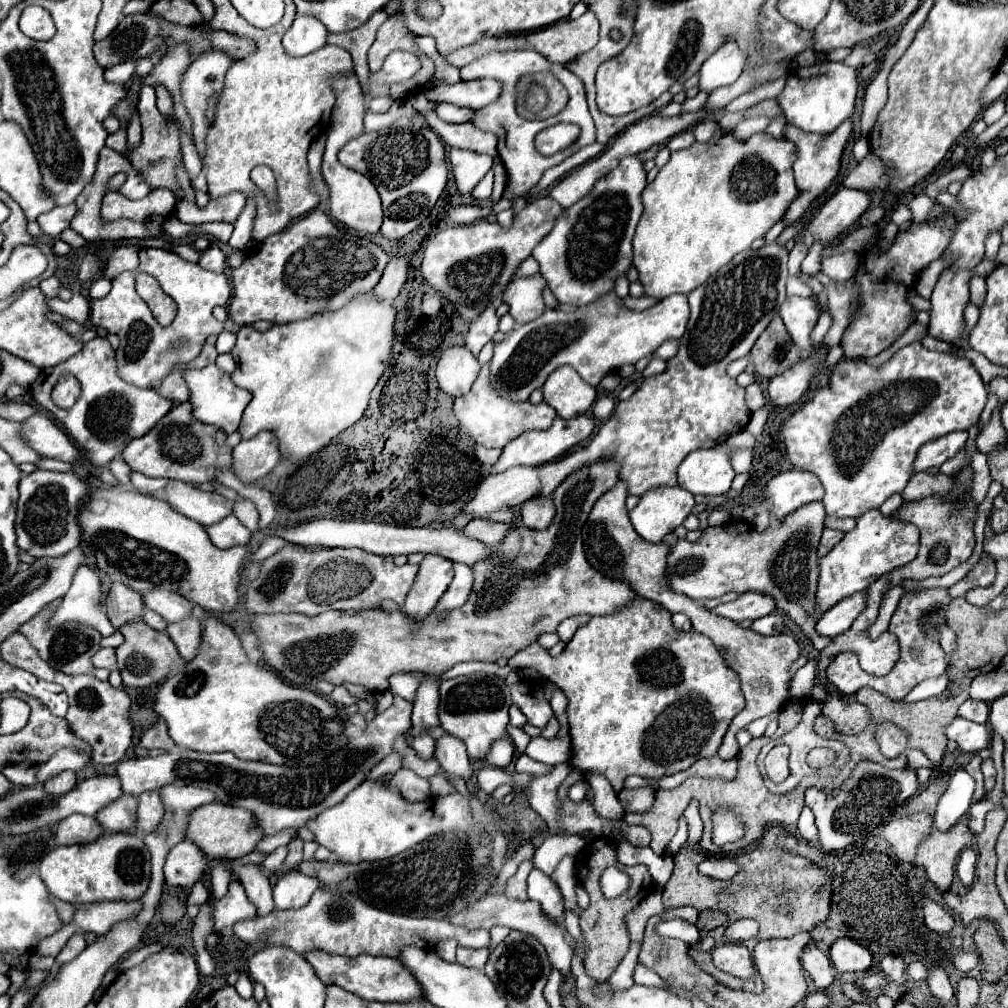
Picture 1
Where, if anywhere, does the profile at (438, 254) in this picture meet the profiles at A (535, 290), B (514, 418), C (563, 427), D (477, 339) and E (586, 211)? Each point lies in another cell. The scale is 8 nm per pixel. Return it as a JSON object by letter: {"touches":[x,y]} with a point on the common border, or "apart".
{"A":{"touches":[505,288]},"B":"apart","C":"apart","D":{"touches":[481,312]},"E":{"touches":[548,231]}}

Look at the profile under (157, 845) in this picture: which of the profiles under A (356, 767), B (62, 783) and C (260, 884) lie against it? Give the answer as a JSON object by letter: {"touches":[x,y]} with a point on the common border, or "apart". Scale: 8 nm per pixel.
{"A":{"touches":[192,786]},"B":"apart","C":"apart"}

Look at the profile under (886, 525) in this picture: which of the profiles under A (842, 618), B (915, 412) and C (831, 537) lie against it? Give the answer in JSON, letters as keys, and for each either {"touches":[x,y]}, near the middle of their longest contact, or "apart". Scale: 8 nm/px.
{"A":{"touches":[838,602]},"B":{"touches":[866,511]},"C":{"touches":[832,547]}}

